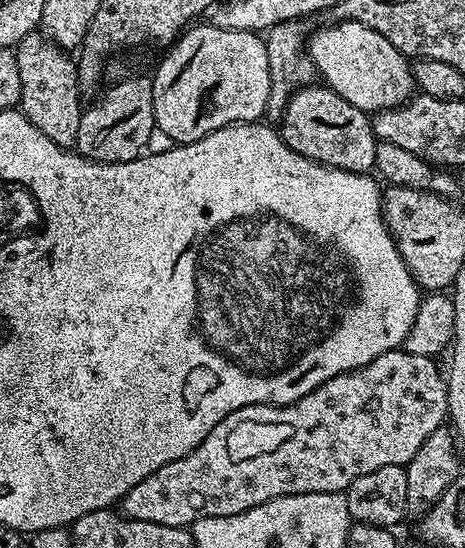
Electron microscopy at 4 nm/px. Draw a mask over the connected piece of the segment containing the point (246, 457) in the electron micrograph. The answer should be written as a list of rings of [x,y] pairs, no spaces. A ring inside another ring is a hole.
[[[397,349],[390,353],[382,353],[382,357],[374,357],[374,361],[370,361],[370,365],[360,367],[357,371],[345,371],[344,374],[318,385],[318,389],[306,393],[306,397],[288,403],[284,407],[274,407],[270,403],[246,405],[227,415],[218,425],[214,425],[214,429],[210,429],[210,433],[202,441],[202,445],[194,448],[184,459],[170,461],[170,465],[162,465],[162,469],[158,469],[158,473],[138,481],[138,485],[134,485],[134,489],[130,489],[130,493],[124,495],[122,500],[123,514],[130,519],[150,521],[154,525],[191,528],[197,519],[230,517],[238,513],[246,513],[246,509],[254,509],[266,501],[277,499],[283,495],[334,493],[335,491],[344,493],[358,477],[363,477],[366,473],[374,473],[374,469],[382,469],[382,465],[405,466],[414,457],[414,453],[418,453],[418,449],[422,449],[422,441],[426,441],[426,437],[430,437],[430,433],[434,433],[439,427],[445,426],[448,417],[444,372],[439,366],[436,368],[436,363],[435,358]]]

